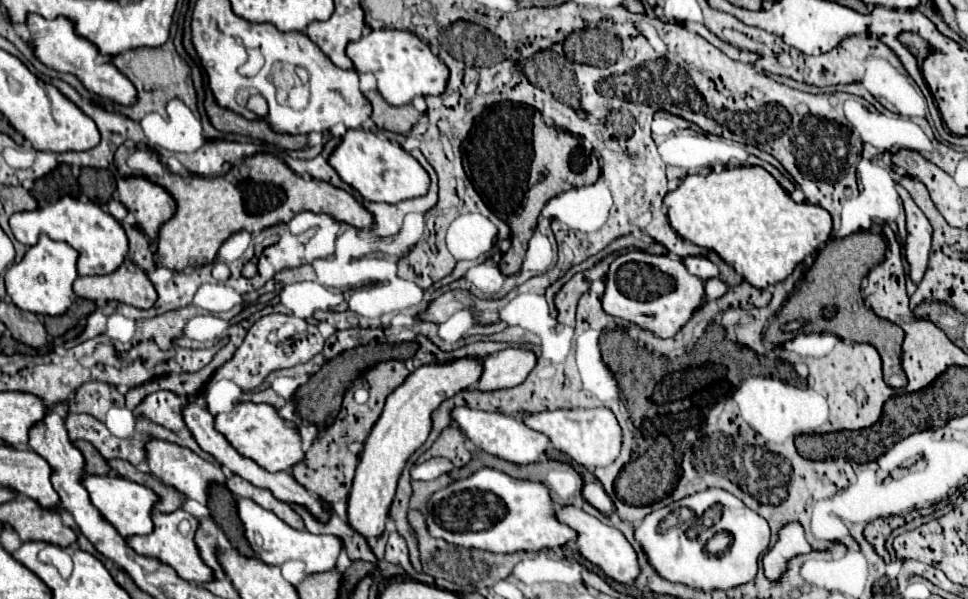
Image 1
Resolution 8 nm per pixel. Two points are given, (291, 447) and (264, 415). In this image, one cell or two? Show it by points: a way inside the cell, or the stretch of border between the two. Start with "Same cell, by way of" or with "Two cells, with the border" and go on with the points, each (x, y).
Same cell, by way of (273, 435)

